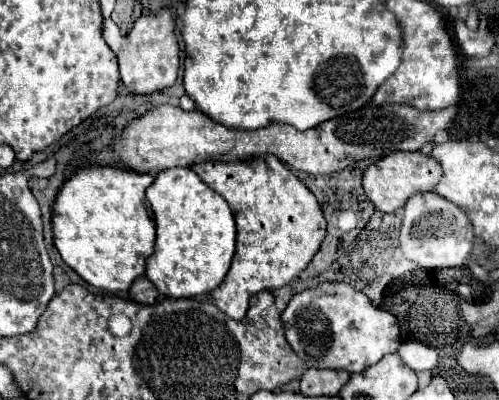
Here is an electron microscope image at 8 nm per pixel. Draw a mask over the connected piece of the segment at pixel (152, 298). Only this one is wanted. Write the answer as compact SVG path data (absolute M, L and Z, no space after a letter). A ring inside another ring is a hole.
M140 276L138 280L134 280L132 288L130 288L130 298L138 304L158 304L162 300L162 294L158 292L158 288L146 278Z

